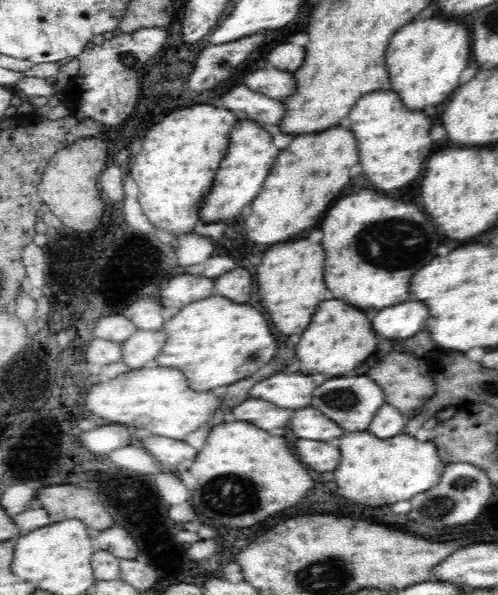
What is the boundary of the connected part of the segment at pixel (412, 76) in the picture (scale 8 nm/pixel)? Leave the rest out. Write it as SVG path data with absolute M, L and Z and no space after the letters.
M423 18L403 26L389 42L385 52L391 89L399 94L404 107L423 111L427 106L437 106L451 96L457 88L461 72L472 58L471 34L465 24L445 18Z

